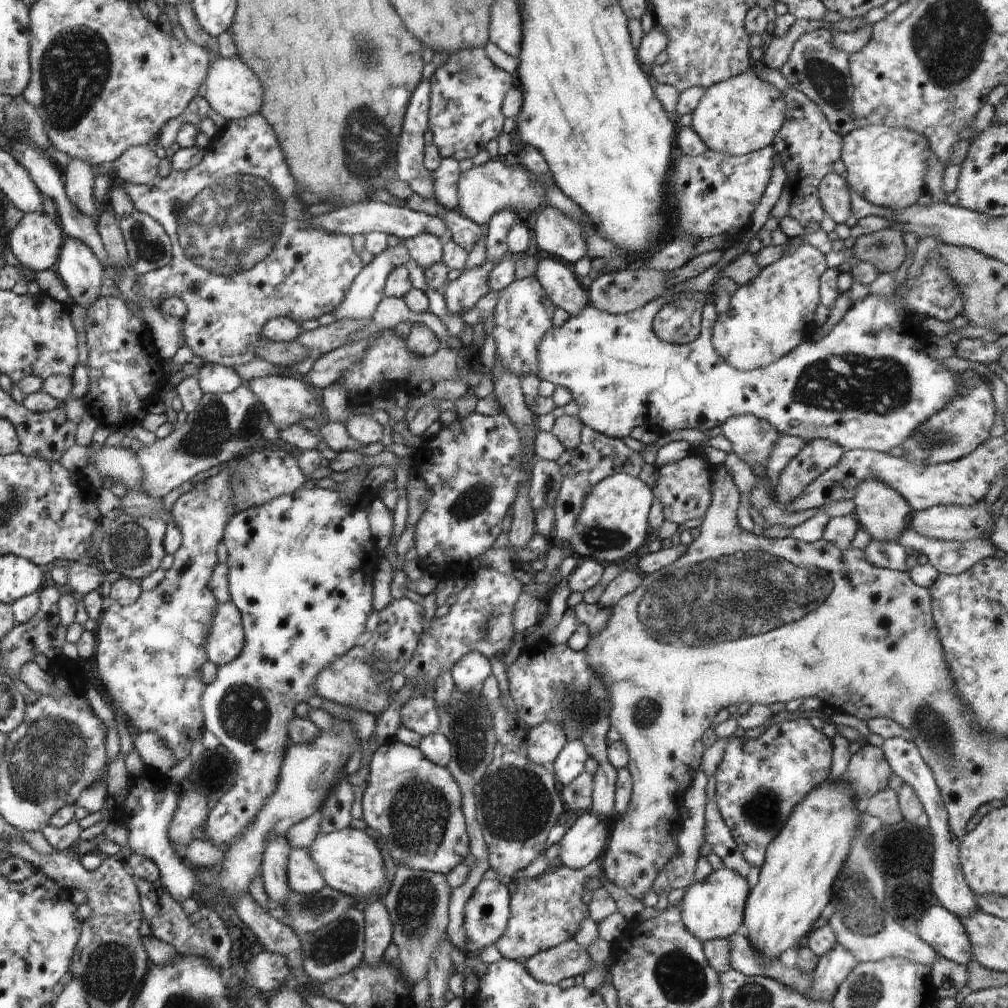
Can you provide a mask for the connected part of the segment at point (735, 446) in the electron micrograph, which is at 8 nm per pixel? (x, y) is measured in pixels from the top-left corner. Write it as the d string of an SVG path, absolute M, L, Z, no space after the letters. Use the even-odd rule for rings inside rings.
M736 415L725 420L724 424L721 424L721 434L732 445L731 452L734 452L742 462L748 464L752 471L755 466L766 466L772 447L780 436L779 432L767 420L760 420L752 415Z

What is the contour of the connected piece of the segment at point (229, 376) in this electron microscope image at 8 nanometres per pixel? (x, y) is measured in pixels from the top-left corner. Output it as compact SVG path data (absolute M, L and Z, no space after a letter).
M218 363L203 364L197 375L199 387L203 393L226 394L235 391L240 386L248 387L251 380L241 378L232 366Z

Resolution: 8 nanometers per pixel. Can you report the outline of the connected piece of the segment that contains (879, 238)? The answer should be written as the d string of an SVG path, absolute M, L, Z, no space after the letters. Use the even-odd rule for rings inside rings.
M892 227L858 237L851 252L852 260L872 263L879 274L894 273L906 256L903 234Z

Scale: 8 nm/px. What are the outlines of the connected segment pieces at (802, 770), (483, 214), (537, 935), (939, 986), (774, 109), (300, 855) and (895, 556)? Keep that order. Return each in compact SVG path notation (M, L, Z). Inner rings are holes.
M799 718L771 725L756 739L732 737L724 749L716 771L716 791L713 796L726 826L736 841L738 850L750 866L761 868L765 861L767 844L786 824L792 809L805 799L814 787L830 778L833 742L821 730L814 728L809 719Z
M489 159L483 165L473 165L472 168L460 173L457 199L456 210L468 220L484 226L489 223L494 213L500 211L532 214L540 210L544 204L547 204L547 190L536 174L536 169L520 166L517 171L513 165L504 164L502 159Z
M598 858L581 869L563 866L548 869L534 878L519 875L517 888L509 900L511 915L506 930L495 942L500 954L525 965L537 952L558 946L564 940L574 939L580 921L589 915L587 905L581 900L585 882L596 878L601 870L601 859Z
M939 956L931 966L931 977L939 999L955 998L967 985L967 965L954 963Z
M749 68L742 74L705 89L704 96L692 113L692 128L709 149L742 156L773 143L786 120L785 110L782 93Z
M291 848L288 860L288 882L293 892L306 896L325 887L325 880L308 848Z
M872 539L864 549L866 560L874 566L892 569L895 571L906 571L904 564L908 557L905 548L896 541L881 541Z

